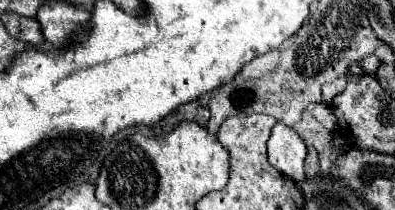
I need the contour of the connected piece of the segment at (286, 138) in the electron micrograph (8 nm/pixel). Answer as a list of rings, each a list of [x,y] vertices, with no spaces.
[[[275,124],[271,138],[267,142],[269,162],[293,178],[295,182],[303,182],[303,162],[307,156],[307,144],[305,140],[289,126]]]

